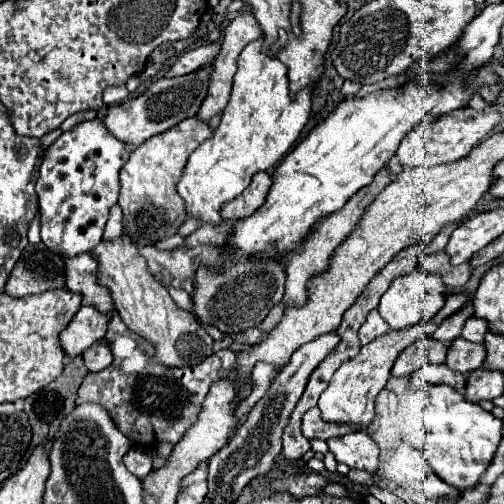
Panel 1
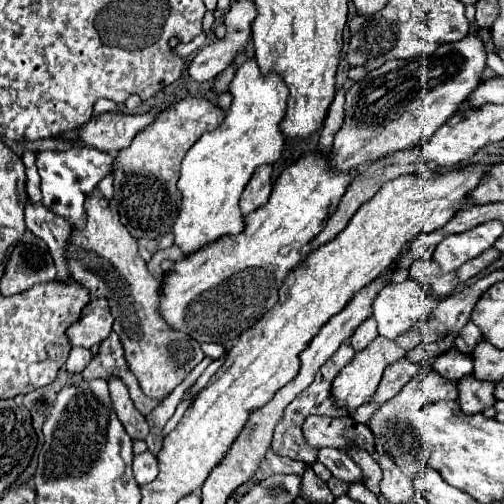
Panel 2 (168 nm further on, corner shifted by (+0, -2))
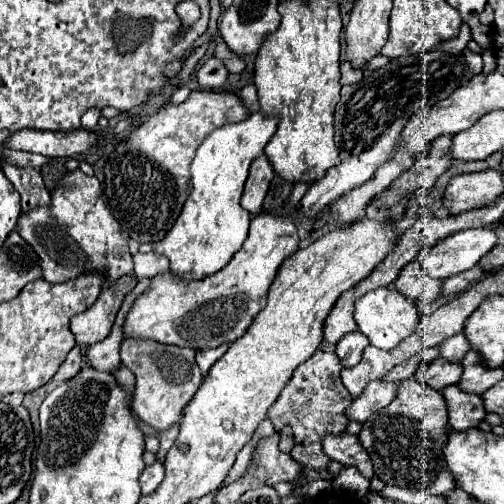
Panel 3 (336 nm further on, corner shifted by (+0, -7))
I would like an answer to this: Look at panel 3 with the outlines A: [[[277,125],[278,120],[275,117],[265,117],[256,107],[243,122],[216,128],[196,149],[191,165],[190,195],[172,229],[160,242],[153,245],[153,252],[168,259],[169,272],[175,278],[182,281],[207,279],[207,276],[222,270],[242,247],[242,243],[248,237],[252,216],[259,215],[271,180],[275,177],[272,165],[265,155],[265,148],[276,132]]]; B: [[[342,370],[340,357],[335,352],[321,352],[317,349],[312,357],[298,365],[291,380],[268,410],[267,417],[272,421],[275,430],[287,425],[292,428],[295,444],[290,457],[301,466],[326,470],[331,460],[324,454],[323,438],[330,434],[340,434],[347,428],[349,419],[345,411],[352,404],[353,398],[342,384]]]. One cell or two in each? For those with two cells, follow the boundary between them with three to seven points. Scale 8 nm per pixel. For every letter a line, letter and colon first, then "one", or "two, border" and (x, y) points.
A: two, border (264, 154), (261, 153), (250, 164), (239, 200), (239, 203), (251, 216)
B: one

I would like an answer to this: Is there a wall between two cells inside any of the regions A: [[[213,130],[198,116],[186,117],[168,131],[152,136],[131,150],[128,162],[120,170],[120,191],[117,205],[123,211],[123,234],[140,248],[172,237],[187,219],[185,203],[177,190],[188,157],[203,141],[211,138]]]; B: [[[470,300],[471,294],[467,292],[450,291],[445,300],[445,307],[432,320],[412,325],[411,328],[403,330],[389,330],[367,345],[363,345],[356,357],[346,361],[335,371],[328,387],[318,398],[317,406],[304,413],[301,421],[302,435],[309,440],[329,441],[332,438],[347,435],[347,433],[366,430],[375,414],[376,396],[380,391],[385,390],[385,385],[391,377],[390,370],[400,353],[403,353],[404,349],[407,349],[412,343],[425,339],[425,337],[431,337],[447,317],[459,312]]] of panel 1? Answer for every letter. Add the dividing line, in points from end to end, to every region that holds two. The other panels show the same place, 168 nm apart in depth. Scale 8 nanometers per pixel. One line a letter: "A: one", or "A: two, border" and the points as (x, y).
A: one
B: two, border (317, 405), (320, 415), (325, 420), (354, 424), (359, 429)

